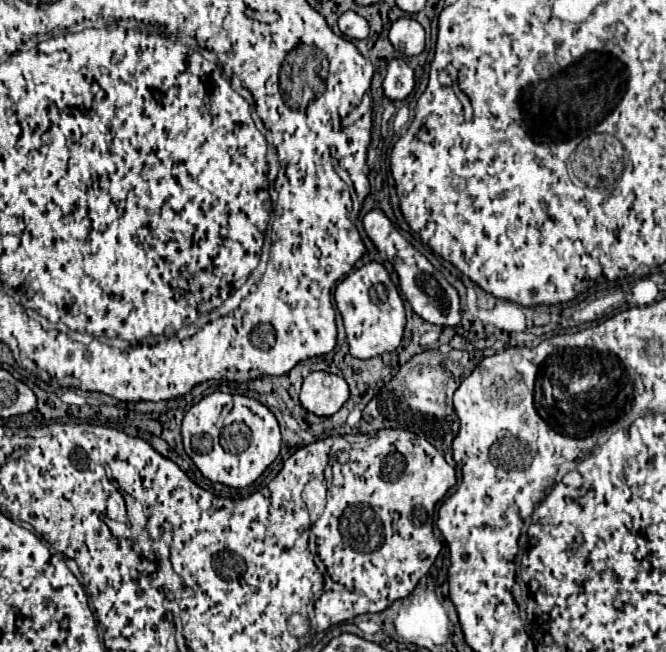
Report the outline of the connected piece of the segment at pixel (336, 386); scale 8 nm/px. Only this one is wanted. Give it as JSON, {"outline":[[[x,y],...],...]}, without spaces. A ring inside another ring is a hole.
{"outline":[[[315,371],[303,379],[299,399],[307,411],[319,417],[329,417],[345,405],[349,399],[349,387],[339,375]]]}

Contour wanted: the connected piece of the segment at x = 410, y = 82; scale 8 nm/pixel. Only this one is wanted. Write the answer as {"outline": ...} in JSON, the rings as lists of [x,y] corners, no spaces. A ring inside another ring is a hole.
{"outline":[[[393,59],[387,63],[387,73],[383,79],[383,93],[391,101],[405,99],[413,91],[415,79],[413,69],[403,59]]]}

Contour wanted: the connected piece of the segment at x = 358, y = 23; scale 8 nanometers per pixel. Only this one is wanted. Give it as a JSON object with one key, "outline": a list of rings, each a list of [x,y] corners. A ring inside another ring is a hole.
{"outline":[[[345,11],[337,19],[337,25],[339,25],[339,31],[351,39],[365,39],[369,35],[369,23],[355,11]]]}

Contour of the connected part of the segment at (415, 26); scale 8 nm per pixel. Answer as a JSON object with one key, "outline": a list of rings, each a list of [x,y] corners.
{"outline":[[[401,17],[391,25],[389,41],[395,51],[413,57],[425,49],[425,31],[413,17]]]}

